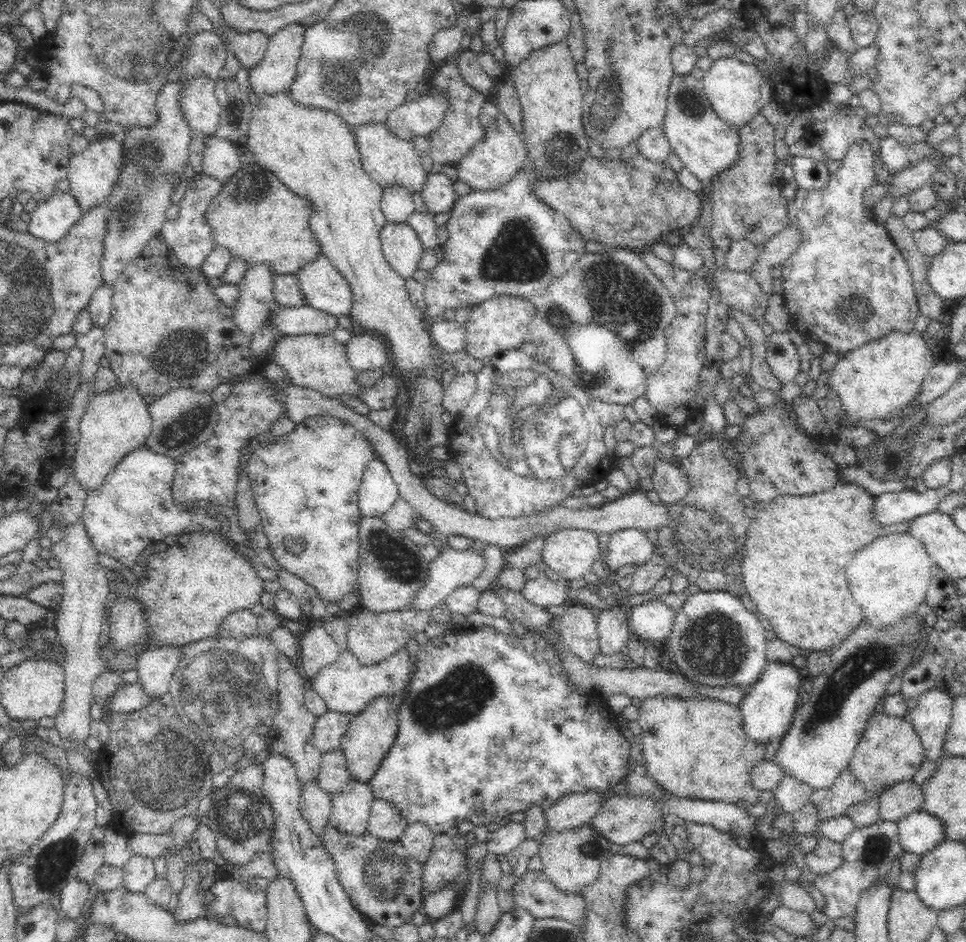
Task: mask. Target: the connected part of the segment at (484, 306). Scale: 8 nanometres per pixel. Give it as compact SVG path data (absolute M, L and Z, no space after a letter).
M494 296L480 304L468 308L467 320L464 323L466 331L465 351L476 360L486 360L504 350L520 349L524 343L531 342L529 322L536 314L532 301L521 296Z

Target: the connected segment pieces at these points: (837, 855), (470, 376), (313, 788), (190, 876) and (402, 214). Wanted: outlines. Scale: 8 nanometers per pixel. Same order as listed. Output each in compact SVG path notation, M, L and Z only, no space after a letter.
M826 837L813 839L814 847L811 853L805 854L805 862L813 876L828 874L842 864L842 845Z
M475 373L457 374L452 382L444 388L443 406L445 411L456 416L471 400L477 389Z
M316 780L301 784L299 808L304 820L316 836L324 832L331 814L331 794L322 790Z
M187 863L186 878L179 894L179 902L173 916L177 924L184 924L196 918L205 917L203 903L206 901L206 892L200 888L201 876L196 865Z
M390 185L383 188L381 210L385 214L387 222L406 222L415 211L412 192L400 185Z

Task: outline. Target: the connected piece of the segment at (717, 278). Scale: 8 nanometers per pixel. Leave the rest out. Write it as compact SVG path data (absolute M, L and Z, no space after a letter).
M716 267L710 277L720 293L726 308L741 310L756 319L768 306L768 297L762 287L746 271L728 271Z

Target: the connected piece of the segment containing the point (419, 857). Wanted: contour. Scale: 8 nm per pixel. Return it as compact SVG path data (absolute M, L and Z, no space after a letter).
M412 822L407 825L399 841L410 858L424 864L432 852L435 835L423 822Z

